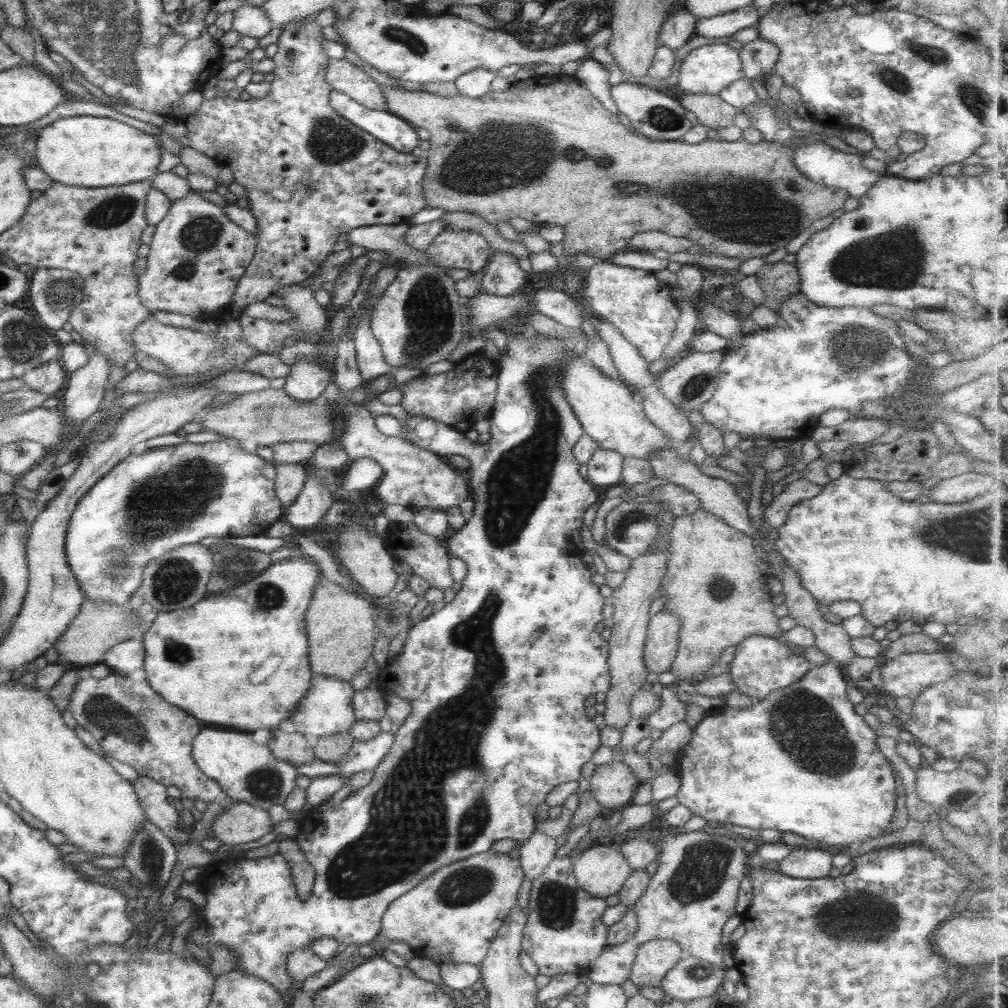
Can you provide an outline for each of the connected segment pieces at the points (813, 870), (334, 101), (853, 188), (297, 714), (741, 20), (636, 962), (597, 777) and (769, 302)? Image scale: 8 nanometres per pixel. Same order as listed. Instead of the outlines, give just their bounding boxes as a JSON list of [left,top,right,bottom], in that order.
[[777,846,831,879],[329,90,417,153],[792,140,887,199],[289,674,356,740],[694,5,760,38],[628,938,683,988],[589,761,639,809],[753,263,800,311]]

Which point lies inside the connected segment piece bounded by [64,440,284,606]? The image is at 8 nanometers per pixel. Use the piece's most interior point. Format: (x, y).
(150, 503)

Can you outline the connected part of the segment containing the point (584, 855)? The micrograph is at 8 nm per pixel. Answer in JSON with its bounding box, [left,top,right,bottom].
[571,845,632,899]

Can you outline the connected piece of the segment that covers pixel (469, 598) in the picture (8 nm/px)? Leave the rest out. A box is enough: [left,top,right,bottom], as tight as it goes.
[188,334,609,997]

